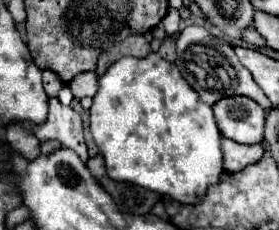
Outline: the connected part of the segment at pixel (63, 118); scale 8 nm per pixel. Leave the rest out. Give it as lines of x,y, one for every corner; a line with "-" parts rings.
55,97
49,99
47,121
43,125
31,127
31,133
39,141
59,141
61,147
75,151
83,163
89,159
79,113
75,113
71,107
63,107

